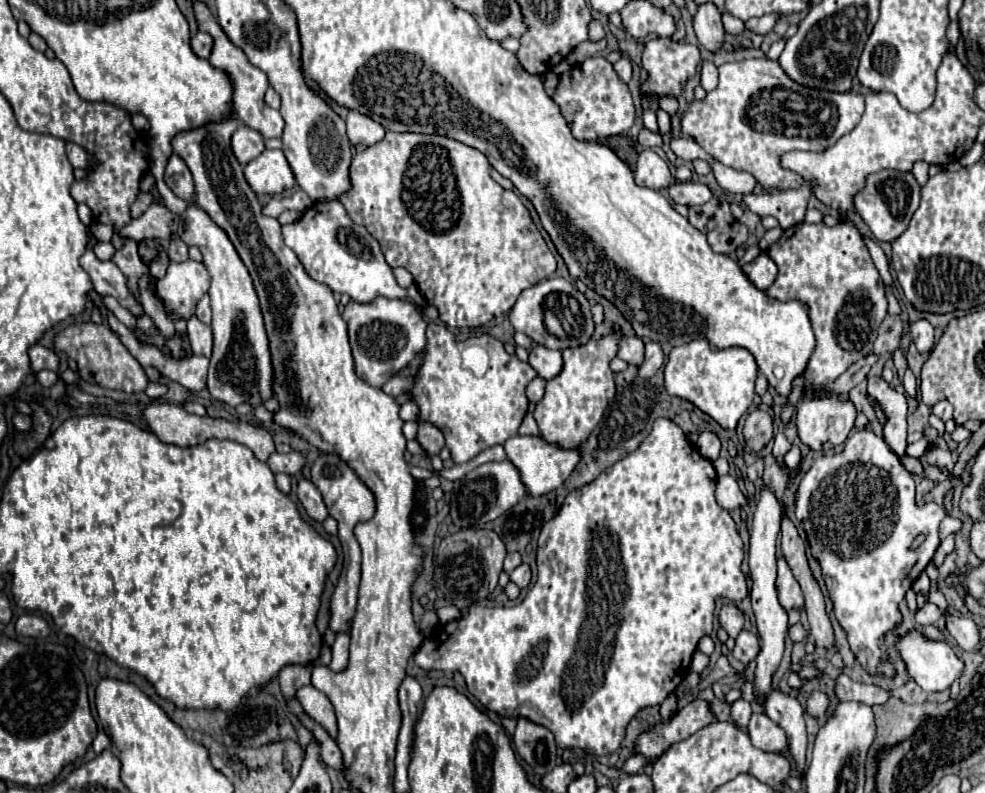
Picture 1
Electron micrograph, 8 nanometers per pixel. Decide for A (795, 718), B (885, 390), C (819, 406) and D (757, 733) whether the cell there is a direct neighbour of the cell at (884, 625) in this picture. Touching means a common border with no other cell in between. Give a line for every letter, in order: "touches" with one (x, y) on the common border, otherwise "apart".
A: apart
B: touches (890, 448)
C: touches (846, 439)
D: apart

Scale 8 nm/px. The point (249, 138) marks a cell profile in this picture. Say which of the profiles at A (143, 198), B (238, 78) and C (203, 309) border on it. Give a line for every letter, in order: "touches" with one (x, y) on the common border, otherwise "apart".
A: apart
B: touches (254, 128)
C: apart

